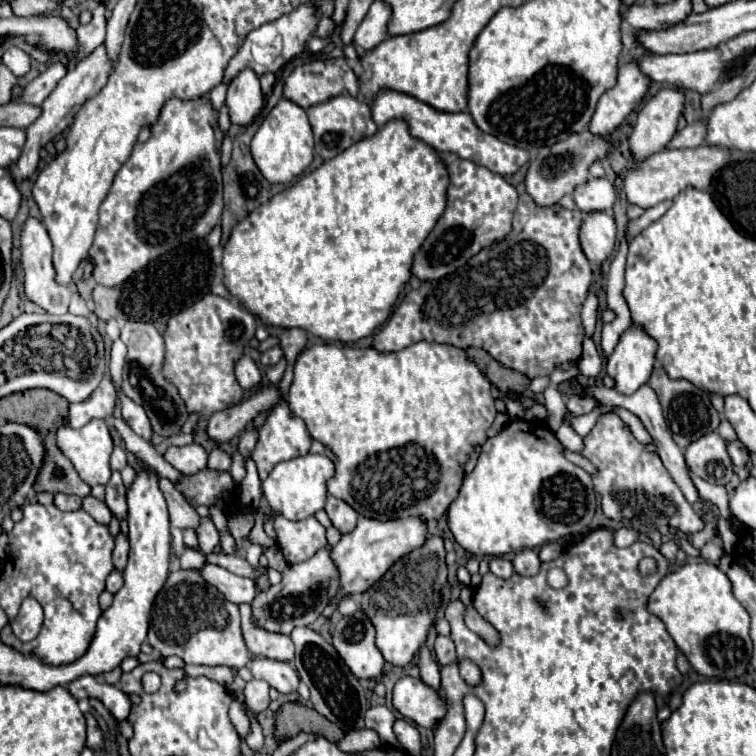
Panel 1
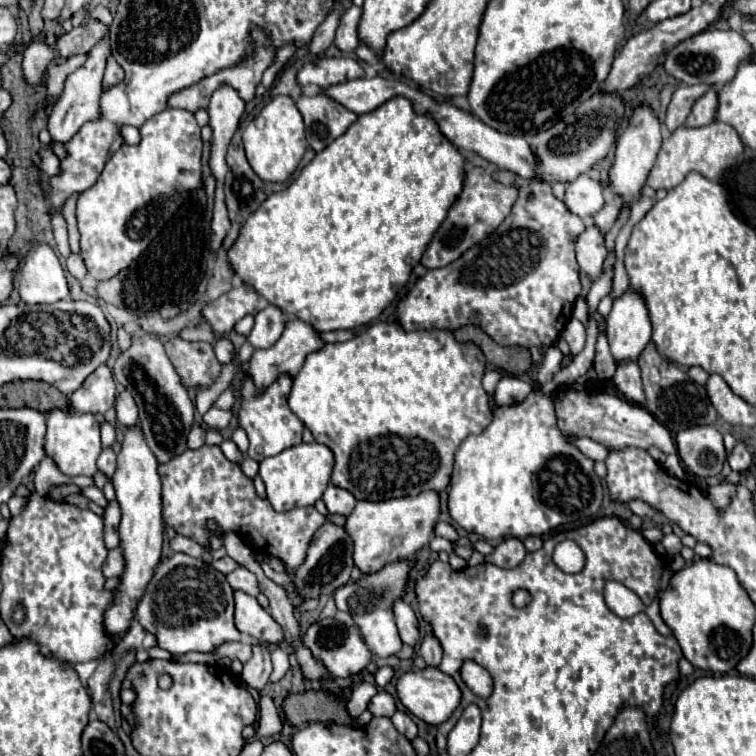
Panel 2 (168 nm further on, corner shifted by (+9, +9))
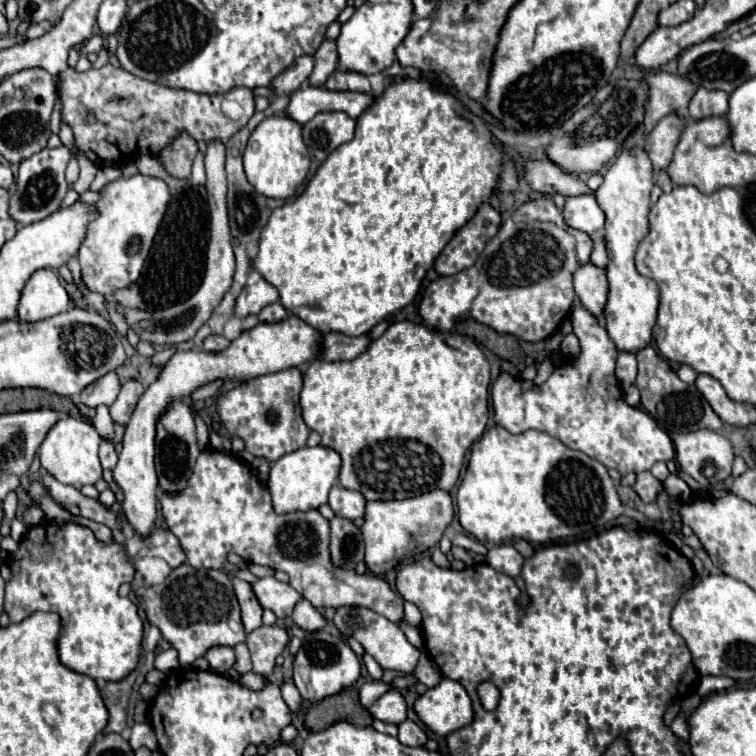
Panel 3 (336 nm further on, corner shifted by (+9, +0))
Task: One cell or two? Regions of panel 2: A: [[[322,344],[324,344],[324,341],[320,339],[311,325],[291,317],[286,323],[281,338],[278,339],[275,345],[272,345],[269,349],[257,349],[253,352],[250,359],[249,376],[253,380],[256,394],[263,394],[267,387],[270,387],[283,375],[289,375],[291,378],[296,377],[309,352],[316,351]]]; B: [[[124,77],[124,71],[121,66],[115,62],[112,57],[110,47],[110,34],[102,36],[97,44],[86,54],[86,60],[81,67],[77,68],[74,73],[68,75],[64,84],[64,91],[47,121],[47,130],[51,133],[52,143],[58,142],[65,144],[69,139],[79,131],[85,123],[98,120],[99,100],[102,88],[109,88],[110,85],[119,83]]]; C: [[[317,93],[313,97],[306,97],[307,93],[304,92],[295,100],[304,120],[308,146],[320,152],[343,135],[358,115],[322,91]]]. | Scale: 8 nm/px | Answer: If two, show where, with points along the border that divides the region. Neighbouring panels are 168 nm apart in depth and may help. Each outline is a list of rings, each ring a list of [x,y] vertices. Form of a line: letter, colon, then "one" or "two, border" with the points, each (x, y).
A: one
B: two, border (111, 56), (106, 59), (101, 79), (102, 87)
C: one

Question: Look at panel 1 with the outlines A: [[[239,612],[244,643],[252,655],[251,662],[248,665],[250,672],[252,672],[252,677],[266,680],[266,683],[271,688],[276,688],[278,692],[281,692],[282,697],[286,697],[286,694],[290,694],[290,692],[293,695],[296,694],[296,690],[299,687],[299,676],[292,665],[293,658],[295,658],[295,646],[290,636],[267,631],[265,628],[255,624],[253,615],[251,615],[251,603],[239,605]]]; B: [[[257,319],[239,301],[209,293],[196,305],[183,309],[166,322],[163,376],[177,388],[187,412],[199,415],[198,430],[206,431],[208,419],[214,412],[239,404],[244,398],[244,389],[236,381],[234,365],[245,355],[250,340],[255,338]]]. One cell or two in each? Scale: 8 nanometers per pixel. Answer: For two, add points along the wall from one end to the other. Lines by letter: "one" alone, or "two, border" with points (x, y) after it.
A: two, border (252, 656), (269, 657), (291, 663)
B: one

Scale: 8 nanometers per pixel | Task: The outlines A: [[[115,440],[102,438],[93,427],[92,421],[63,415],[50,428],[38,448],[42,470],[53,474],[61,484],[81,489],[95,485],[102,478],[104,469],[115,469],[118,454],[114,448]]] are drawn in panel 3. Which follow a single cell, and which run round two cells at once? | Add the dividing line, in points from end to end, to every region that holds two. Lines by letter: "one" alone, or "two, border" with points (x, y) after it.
A: two, border (102, 438), (97, 448), (97, 454), (100, 466), (103, 469)

